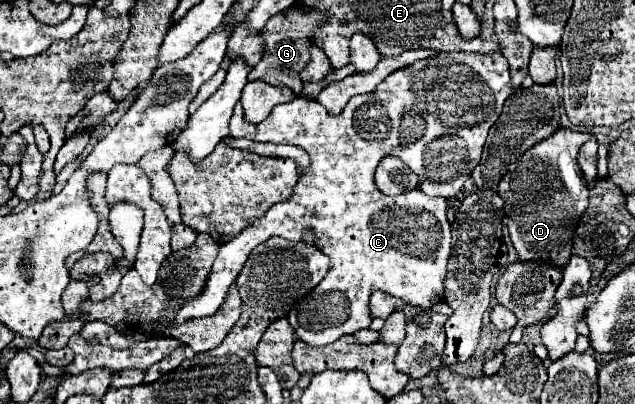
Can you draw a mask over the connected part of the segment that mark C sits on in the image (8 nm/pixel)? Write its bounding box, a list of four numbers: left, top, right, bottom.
[174,52,514,347]

